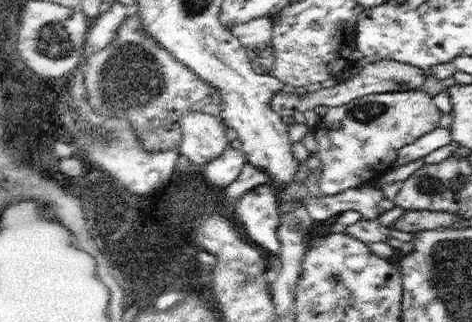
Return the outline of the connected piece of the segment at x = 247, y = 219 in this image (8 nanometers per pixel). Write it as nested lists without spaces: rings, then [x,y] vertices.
[[[267,183],[253,187],[233,205],[233,217],[239,223],[243,235],[267,251],[267,255],[279,253],[277,227],[281,221],[281,205],[275,199],[275,189]]]

